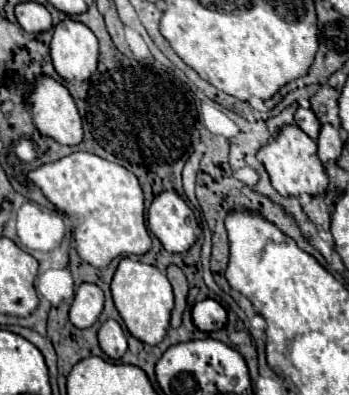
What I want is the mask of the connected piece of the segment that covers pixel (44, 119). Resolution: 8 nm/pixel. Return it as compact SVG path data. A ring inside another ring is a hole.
M39 77L31 85L31 115L39 133L61 145L79 145L83 139L81 117L69 89L53 77Z

